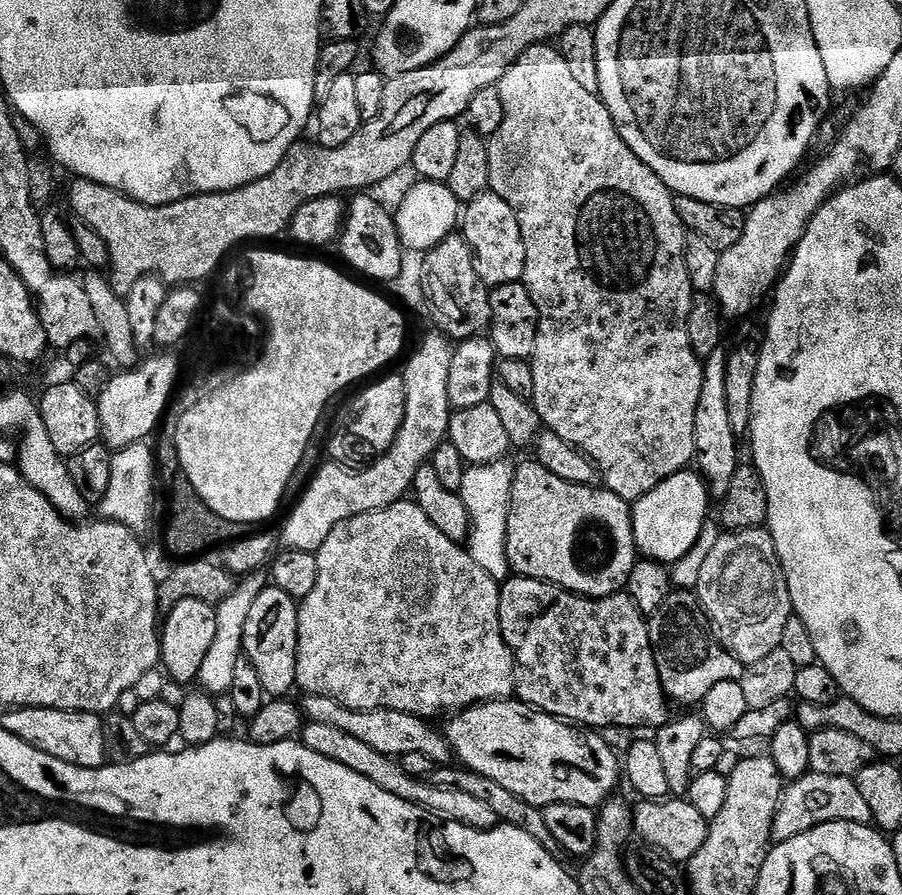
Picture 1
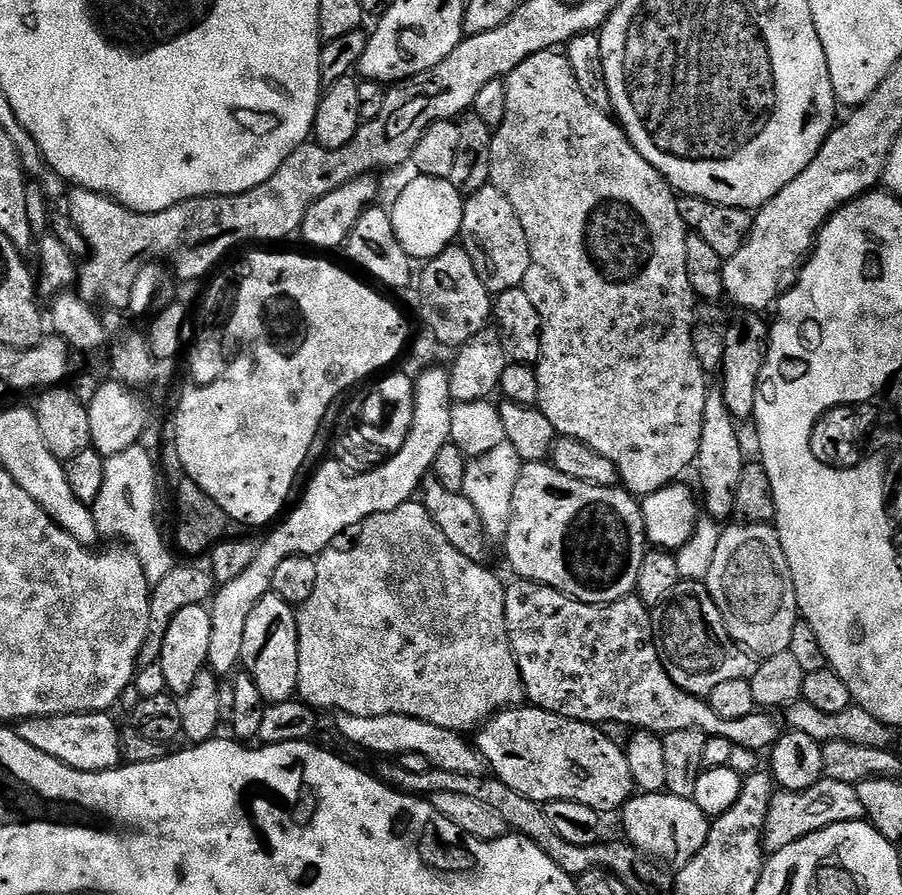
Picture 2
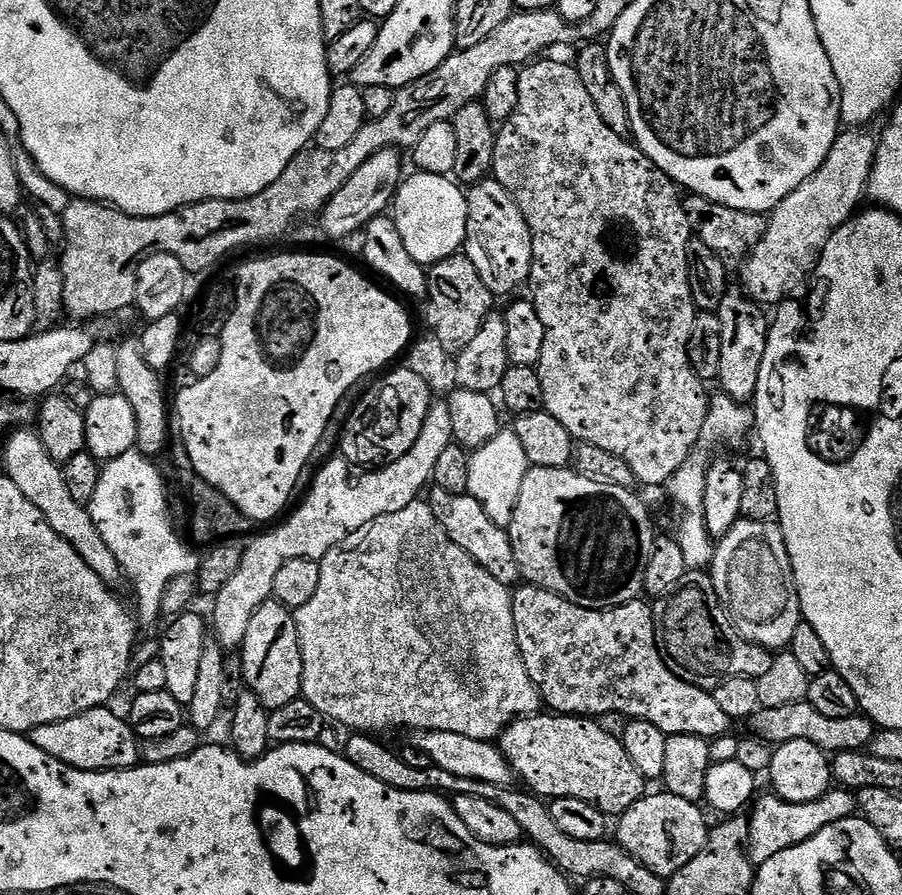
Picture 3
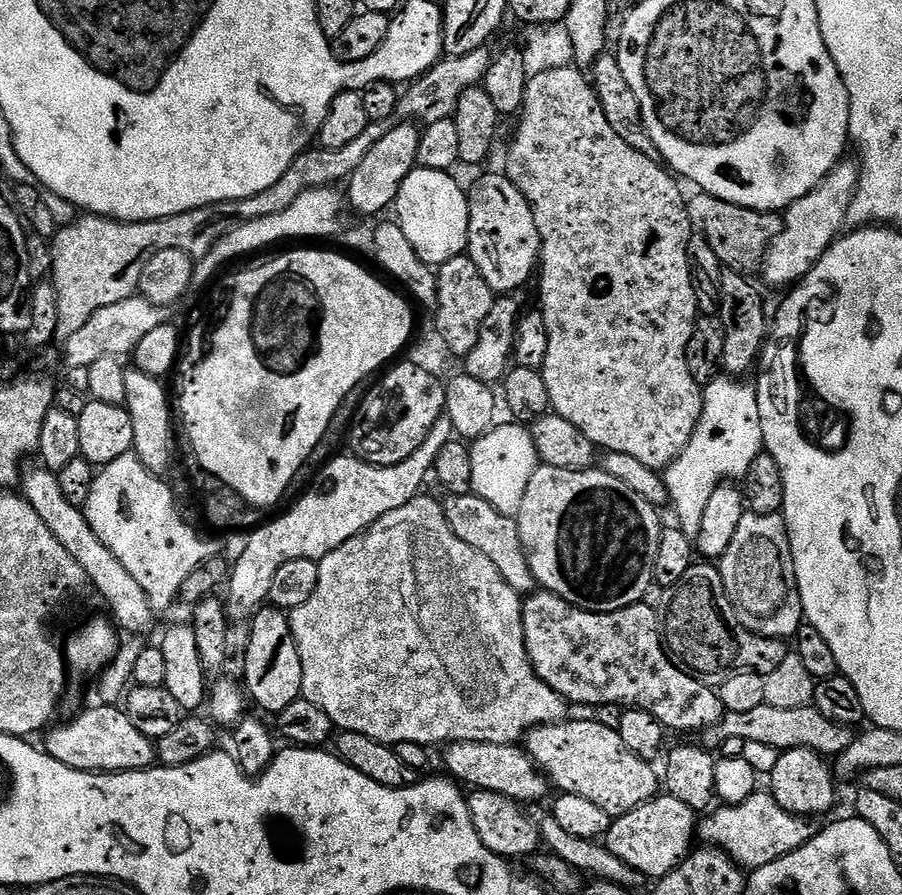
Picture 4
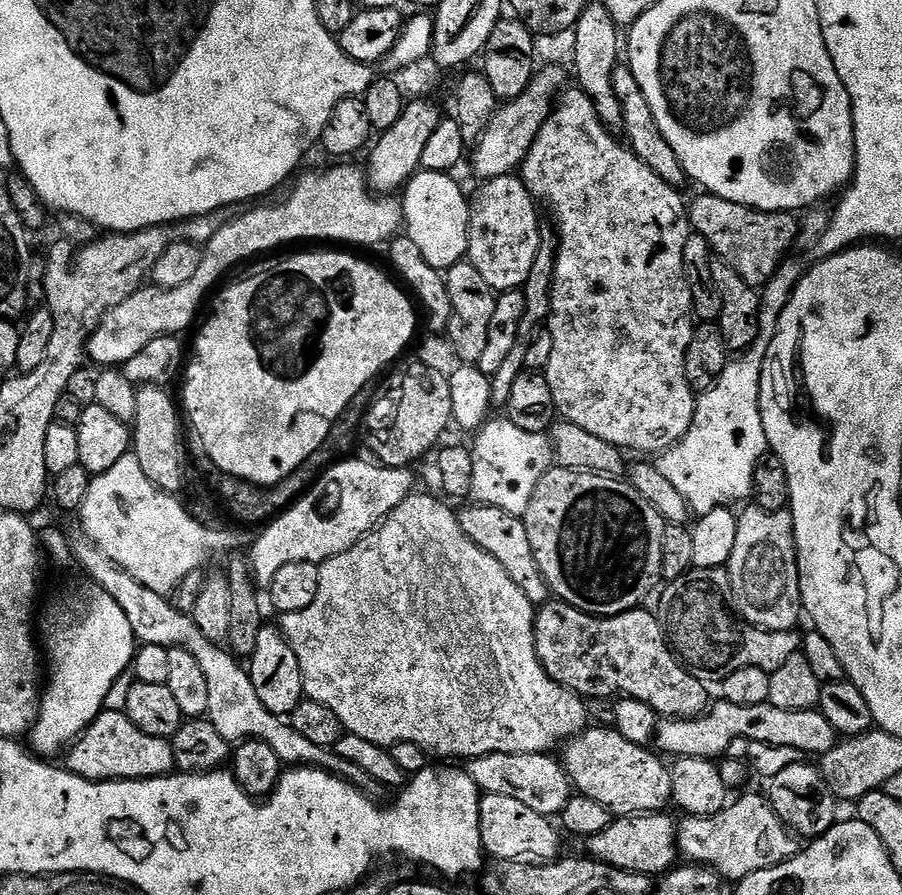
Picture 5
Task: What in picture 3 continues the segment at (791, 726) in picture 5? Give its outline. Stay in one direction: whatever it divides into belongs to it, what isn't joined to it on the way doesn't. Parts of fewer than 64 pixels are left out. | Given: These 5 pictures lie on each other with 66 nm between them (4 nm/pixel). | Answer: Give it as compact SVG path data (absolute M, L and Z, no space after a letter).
M806 702L777 708L761 708L752 715L750 727L769 746L798 742L798 738L806 738L806 742L814 742L814 746L818 746L823 752L829 754L858 752L867 749L871 745L872 737L878 731L877 725L863 714L857 714L850 718L825 718L824 715L818 714L818 710L814 710L814 706L810 706Z

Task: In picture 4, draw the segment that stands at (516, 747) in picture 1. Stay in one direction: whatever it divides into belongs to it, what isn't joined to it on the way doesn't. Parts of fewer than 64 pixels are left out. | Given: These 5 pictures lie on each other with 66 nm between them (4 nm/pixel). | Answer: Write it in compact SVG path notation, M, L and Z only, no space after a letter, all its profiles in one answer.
M587 718L581 720L565 719L559 724L541 724L529 731L526 737L526 751L536 767L548 777L551 787L563 794L578 794L578 798L586 798L606 810L614 818L642 806L648 800L655 800L662 788L662 780L651 763L638 754L630 754L626 750L626 742L622 742L619 731L599 725Z

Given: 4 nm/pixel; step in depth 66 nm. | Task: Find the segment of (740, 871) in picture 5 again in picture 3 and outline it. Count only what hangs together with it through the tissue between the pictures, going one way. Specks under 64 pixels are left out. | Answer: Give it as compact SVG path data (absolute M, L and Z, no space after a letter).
M839 786L833 787L821 800L801 804L786 802L774 794L767 795L755 801L756 809L750 815L750 859L756 866L770 862L774 854L782 854L782 850L790 850L790 846L814 838L818 830L826 830L826 826L834 826L834 822L842 822L858 812L855 795Z

